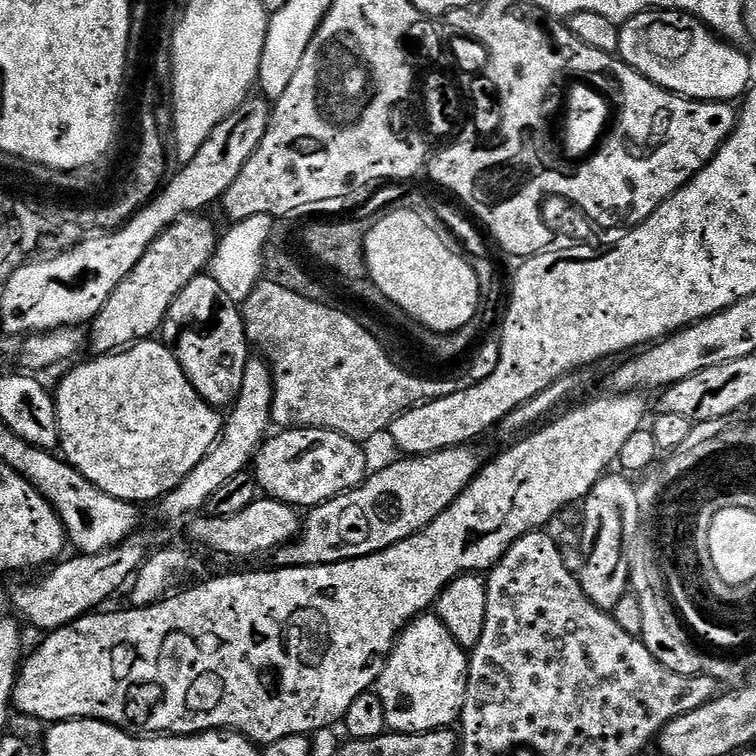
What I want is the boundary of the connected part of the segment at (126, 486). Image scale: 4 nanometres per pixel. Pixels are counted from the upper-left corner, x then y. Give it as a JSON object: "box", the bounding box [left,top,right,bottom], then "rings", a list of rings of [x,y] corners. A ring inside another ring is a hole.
{"box":[54,339,221,506],"rings":[[[159,339],[139,340],[136,344],[129,344],[127,348],[121,351],[100,354],[92,359],[96,360],[88,360],[85,364],[70,369],[61,378],[60,385],[54,388],[58,430],[60,431],[59,451],[62,453],[63,459],[67,460],[69,464],[73,464],[90,482],[94,482],[94,486],[98,486],[98,490],[102,490],[119,500],[128,500],[137,506],[144,506],[147,500],[159,501],[160,497],[165,496],[171,488],[176,488],[178,482],[182,482],[182,478],[186,478],[186,474],[190,474],[190,470],[194,470],[194,466],[198,466],[198,462],[202,462],[202,458],[206,458],[210,446],[214,446],[214,442],[220,436],[221,413],[206,403],[198,394],[198,390],[194,390],[194,386],[186,378],[182,366],[178,366],[178,358],[174,358],[174,354],[169,350],[168,345]]]}

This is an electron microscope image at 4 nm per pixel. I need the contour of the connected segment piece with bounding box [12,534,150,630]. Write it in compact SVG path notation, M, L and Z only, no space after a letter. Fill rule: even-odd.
M134 535L118 546L110 550L102 550L98 554L89 556L76 554L73 555L73 560L61 559L51 569L53 572L49 576L44 576L37 584L28 584L13 594L12 604L17 612L15 615L21 621L29 620L36 628L55 630L65 628L66 625L74 623L79 616L89 615L101 606L107 605L104 603L124 583L125 587L133 579L134 574L140 571L140 565L148 559L150 547L148 548L142 536Z

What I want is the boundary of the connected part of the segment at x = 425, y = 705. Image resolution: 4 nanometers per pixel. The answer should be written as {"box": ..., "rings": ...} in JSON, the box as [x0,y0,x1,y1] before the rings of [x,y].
{"box":[374,614,470,733],"rings":[[[421,614],[400,633],[392,653],[384,662],[384,669],[374,688],[379,693],[385,722],[393,733],[433,732],[439,728],[455,725],[464,708],[464,695],[468,685],[468,662],[470,656],[446,630],[446,626],[434,614]]]}

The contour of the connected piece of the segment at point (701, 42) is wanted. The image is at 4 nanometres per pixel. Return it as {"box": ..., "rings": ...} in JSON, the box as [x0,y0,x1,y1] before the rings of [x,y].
{"box":[618,10,753,102],"rings":[[[649,10],[623,21],[618,56],[677,96],[687,96],[690,100],[736,102],[753,83],[752,64],[736,48],[739,47],[735,43],[717,36],[707,24],[686,12]]]}

